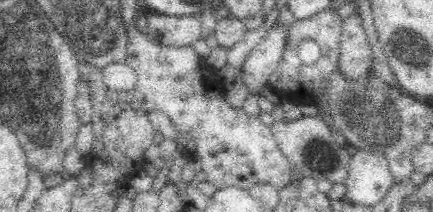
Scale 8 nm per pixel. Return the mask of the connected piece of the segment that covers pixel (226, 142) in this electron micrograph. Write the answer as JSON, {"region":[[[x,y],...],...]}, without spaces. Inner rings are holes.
{"region":[[[132,23],[127,30],[127,55],[124,62],[137,75],[134,88],[136,107],[141,107],[140,109],[148,114],[154,111],[164,113],[182,139],[191,141],[191,145],[186,149],[190,158],[199,160],[207,182],[217,189],[237,187],[244,190],[249,190],[256,183],[270,183],[279,190],[292,185],[296,171],[280,151],[271,128],[263,124],[258,116],[248,113],[243,106],[234,107],[228,104],[228,100],[224,98],[224,87],[220,82],[222,77],[216,70],[212,71],[208,61],[196,52],[193,45],[174,47],[153,43],[146,34],[139,32],[135,25],[136,23]]]}

